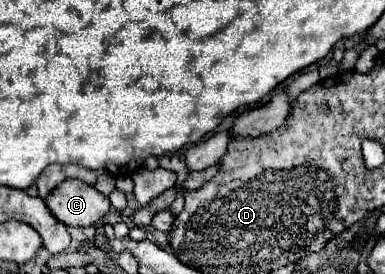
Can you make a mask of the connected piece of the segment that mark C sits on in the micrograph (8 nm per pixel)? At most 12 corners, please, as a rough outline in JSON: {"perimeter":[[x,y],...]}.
{"perimeter":[[63,180],[47,198],[65,226],[97,224],[109,198],[81,180]]}

